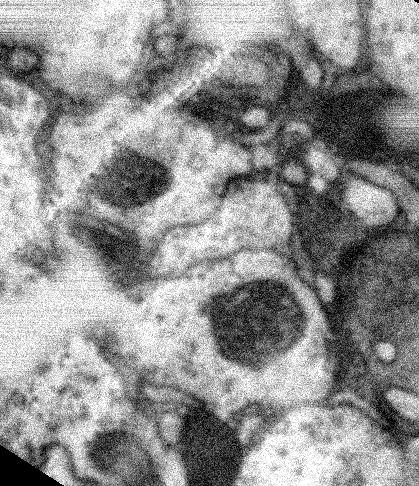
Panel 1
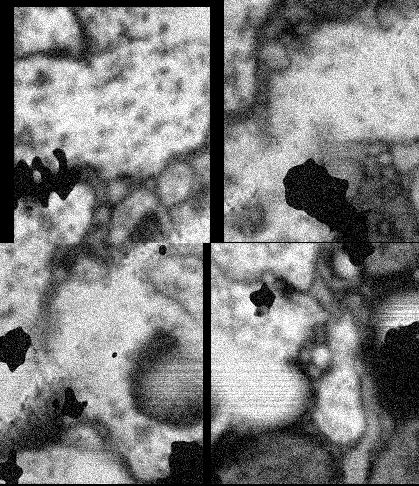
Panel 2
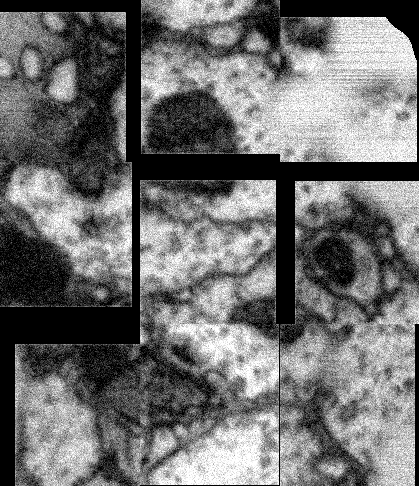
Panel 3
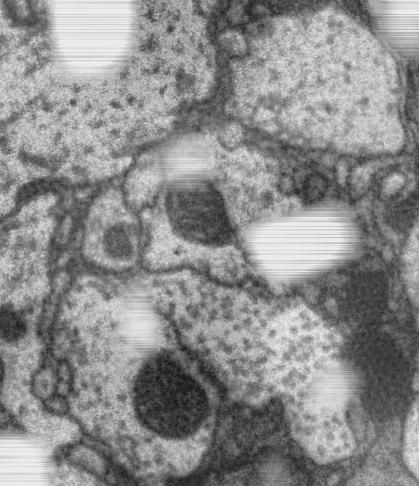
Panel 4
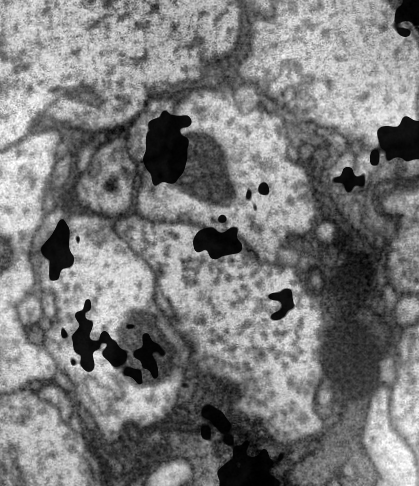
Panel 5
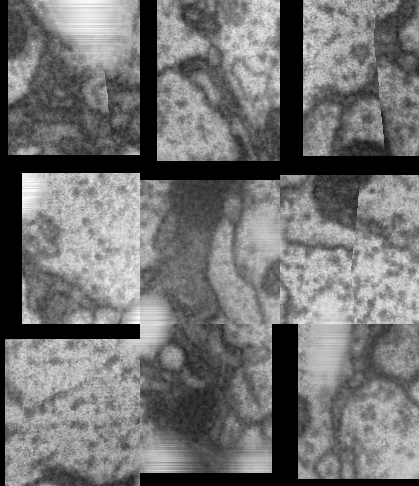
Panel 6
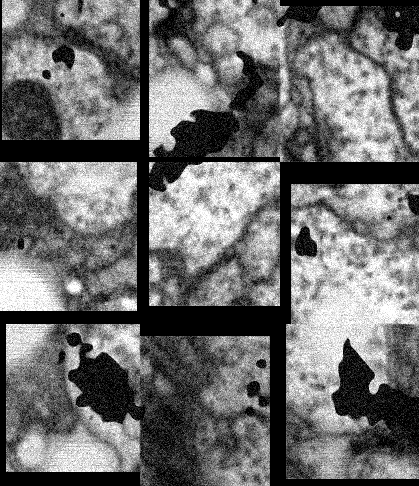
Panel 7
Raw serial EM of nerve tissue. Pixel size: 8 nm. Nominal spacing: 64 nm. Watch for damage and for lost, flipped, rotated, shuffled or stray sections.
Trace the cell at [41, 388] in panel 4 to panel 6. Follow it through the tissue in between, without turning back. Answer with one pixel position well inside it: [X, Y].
[329, 468]

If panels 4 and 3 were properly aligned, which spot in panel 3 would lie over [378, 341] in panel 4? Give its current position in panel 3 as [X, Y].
[42, 290]

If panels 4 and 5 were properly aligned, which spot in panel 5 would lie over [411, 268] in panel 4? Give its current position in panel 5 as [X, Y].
[402, 258]

